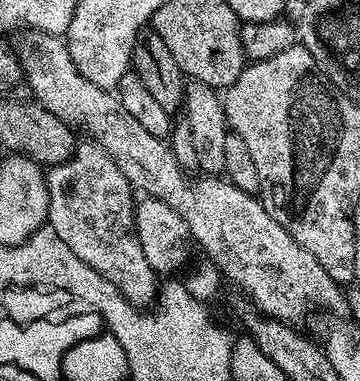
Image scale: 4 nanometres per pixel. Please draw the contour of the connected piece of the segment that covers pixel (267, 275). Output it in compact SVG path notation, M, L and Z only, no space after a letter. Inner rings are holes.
M27 29L26 34L22 39L19 40L18 46L16 42L16 53L18 56L18 63L22 65L22 73L24 75L25 85L28 87L30 85L30 90L32 93L33 101L37 102L38 105L43 106L48 112L52 112L52 116L56 116L60 121L65 122L67 126L71 128L77 128L79 131L87 130L89 137L93 141L97 142L99 146L102 146L108 152L108 156L112 156L112 160L116 164L116 168L120 168L120 172L124 172L124 176L128 180L128 184L133 188L139 195L155 198L160 200L164 204L168 204L168 208L172 208L177 214L184 220L184 224L188 224L188 232L190 233L191 239L195 243L198 242L202 245L202 250L207 259L211 263L217 266L221 277L231 282L234 286L239 286L242 289L241 293L245 297L249 298L259 310L262 311L263 315L268 318L278 318L282 322L288 322L291 324L298 324L298 321L305 316L309 310L314 310L319 306L322 310L342 310L344 306L344 290L339 283L332 280L332 276L328 276L328 272L324 272L324 268L320 268L320 263L316 260L316 256L312 256L312 252L308 252L300 244L296 244L296 240L292 240L292 236L284 228L280 228L280 224L276 224L276 220L272 220L272 216L268 216L268 212L264 208L261 197L249 194L248 192L240 192L240 188L236 188L235 185L229 182L229 179L220 176L206 176L201 178L195 178L186 175L180 164L176 161L176 156L172 152L169 143L165 139L160 139L145 130L141 124L136 120L136 116L131 116L128 113L128 108L124 108L124 104L118 99L117 93L111 92L109 89L104 87L98 87L96 84L90 80L86 80L84 76L76 68L76 64L72 62L72 56L69 55L69 48L67 48L65 41L57 34L45 34L40 30Z

